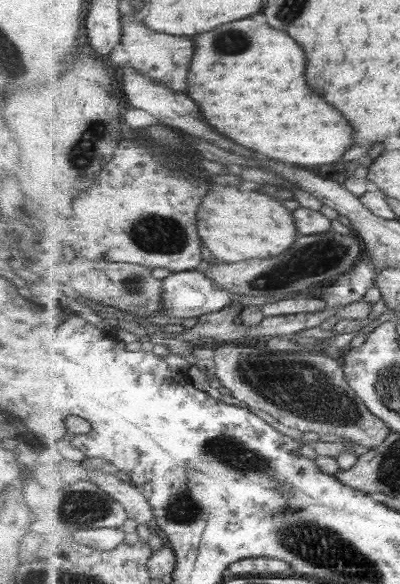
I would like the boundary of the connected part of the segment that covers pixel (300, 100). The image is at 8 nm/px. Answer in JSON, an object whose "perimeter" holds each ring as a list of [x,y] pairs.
{"perimeter":[[[246,18],[191,38],[196,44],[196,55],[190,67],[188,95],[200,103],[208,121],[222,135],[272,159],[304,167],[336,163],[348,149],[354,147],[354,127],[334,105],[324,101],[324,97],[308,85],[306,51],[286,31],[274,29],[268,22]]]}

